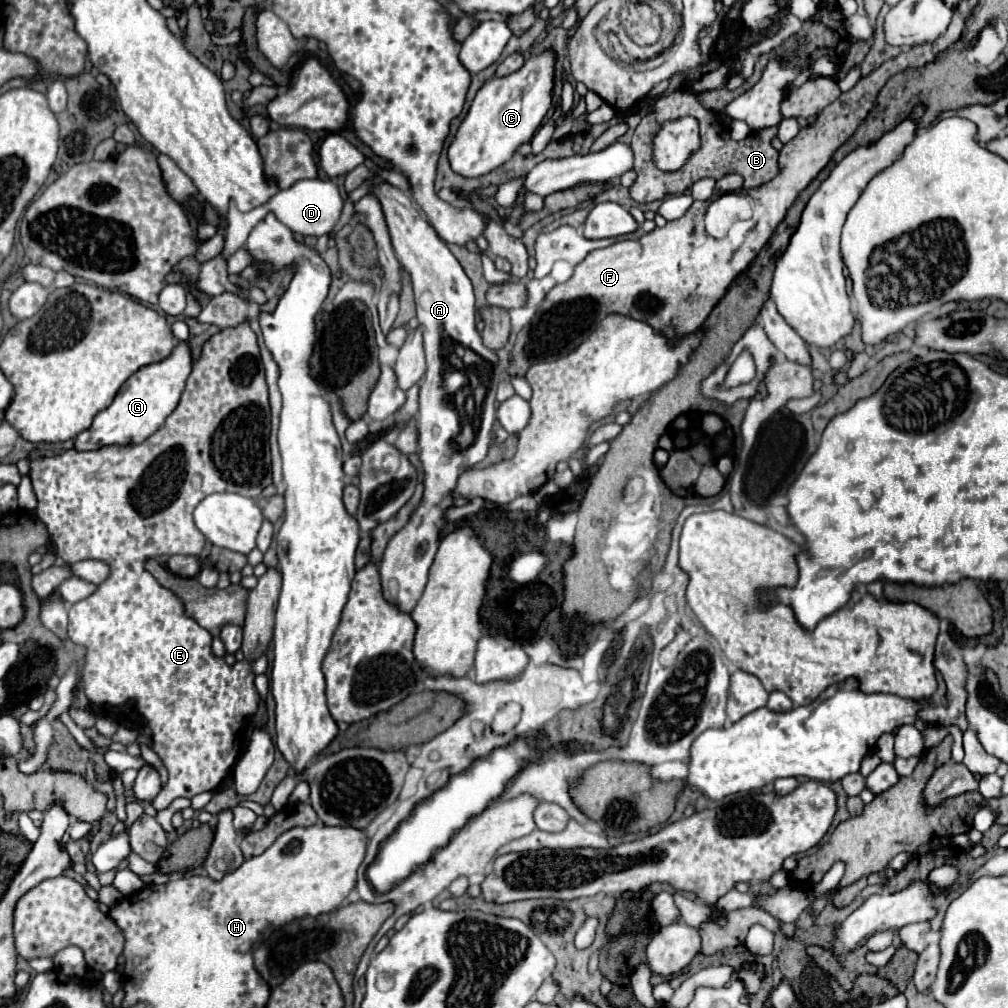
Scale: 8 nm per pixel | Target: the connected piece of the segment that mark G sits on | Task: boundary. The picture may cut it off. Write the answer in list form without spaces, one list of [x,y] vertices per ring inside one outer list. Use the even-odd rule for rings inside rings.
[[[178,342],[166,360],[142,366],[122,384],[112,404],[96,414],[88,430],[78,434],[74,448],[96,450],[108,444],[130,444],[146,440],[150,434],[154,434],[154,430],[162,426],[168,414],[172,414],[172,410],[178,406],[178,400],[182,396],[190,372],[192,372],[192,348],[188,342]]]

